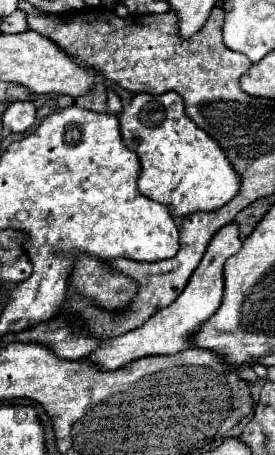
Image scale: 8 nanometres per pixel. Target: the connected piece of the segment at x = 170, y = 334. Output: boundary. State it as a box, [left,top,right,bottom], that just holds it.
[89,222,243,370]

